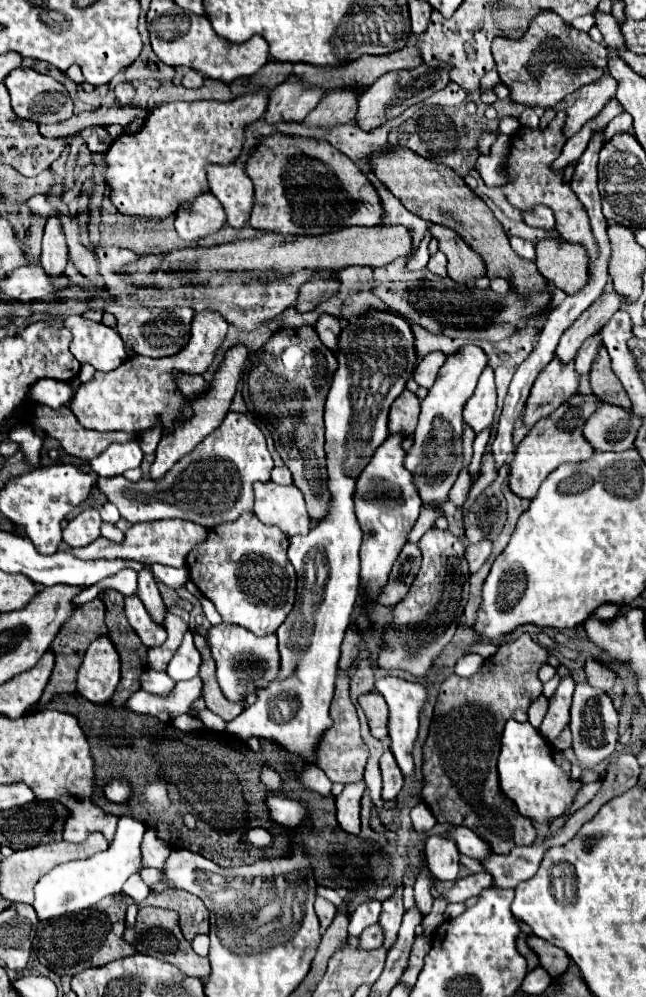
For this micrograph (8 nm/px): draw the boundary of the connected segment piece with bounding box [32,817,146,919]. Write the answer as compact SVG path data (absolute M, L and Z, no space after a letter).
M120 817L114 840L106 851L96 853L82 861L72 861L72 863L54 867L50 873L46 873L34 887L36 899L32 907L36 909L38 919L52 919L64 913L82 911L82 909L94 907L106 895L120 893L126 879L142 871L140 845L142 845L144 833L146 833L146 827L140 821L136 821L134 817Z

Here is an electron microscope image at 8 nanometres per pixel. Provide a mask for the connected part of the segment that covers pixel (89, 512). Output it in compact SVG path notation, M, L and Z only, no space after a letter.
M86 509L66 523L62 539L72 547L84 547L100 537L100 523L100 513L96 509Z

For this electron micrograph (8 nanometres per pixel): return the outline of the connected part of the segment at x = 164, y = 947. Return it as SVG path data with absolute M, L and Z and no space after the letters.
M144 907L138 911L138 919L136 919L136 929L126 929L124 937L134 943L136 951L140 953L148 953L156 959L168 961L174 967L178 967L184 975L188 977L196 977L206 981L210 977L210 961L206 957L200 957L194 953L190 941L184 939L180 925L178 925L178 913L170 911L170 909L160 909L160 907Z

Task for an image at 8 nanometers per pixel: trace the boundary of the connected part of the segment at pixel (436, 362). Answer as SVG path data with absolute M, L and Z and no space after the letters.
M432 351L426 357L422 357L420 363L416 365L416 371L414 371L416 383L420 387L430 389L432 383L436 381L436 375L438 375L440 367L444 365L444 359L446 359L446 355L442 355L442 351Z

